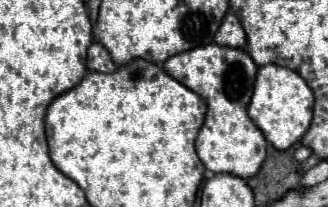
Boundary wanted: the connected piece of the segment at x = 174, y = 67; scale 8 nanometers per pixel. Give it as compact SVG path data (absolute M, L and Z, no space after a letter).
M216 43L204 45L204 47L196 47L184 53L178 53L174 57L170 57L168 61L164 61L164 69L168 75L176 77L176 81L180 81L182 85L188 85L188 89L192 89L194 93L198 93L206 105L206 121L196 137L196 151L198 157L202 159L204 167L210 169L212 173L230 173L242 179L250 179L258 173L260 165L266 159L266 139L260 133L260 129L252 123L252 119L248 117L248 101L252 97L252 85L256 79L256 63L252 61L252 57L248 57L248 53L244 49L228 49Z

